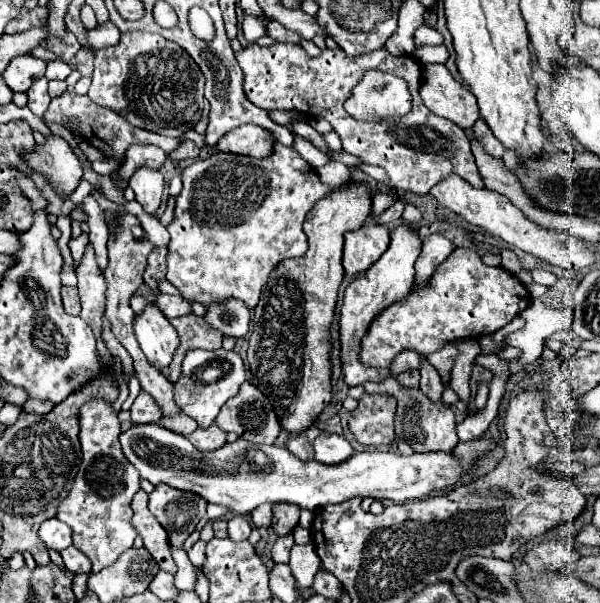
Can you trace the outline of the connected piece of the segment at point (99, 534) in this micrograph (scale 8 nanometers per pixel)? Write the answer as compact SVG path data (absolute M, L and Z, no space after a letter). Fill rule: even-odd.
M93 396L79 408L77 416L83 460L73 488L57 506L57 518L73 530L73 546L91 558L93 572L97 572L111 566L121 552L133 546L137 532L131 526L131 500L139 490L139 474L121 452L121 420L113 402Z

